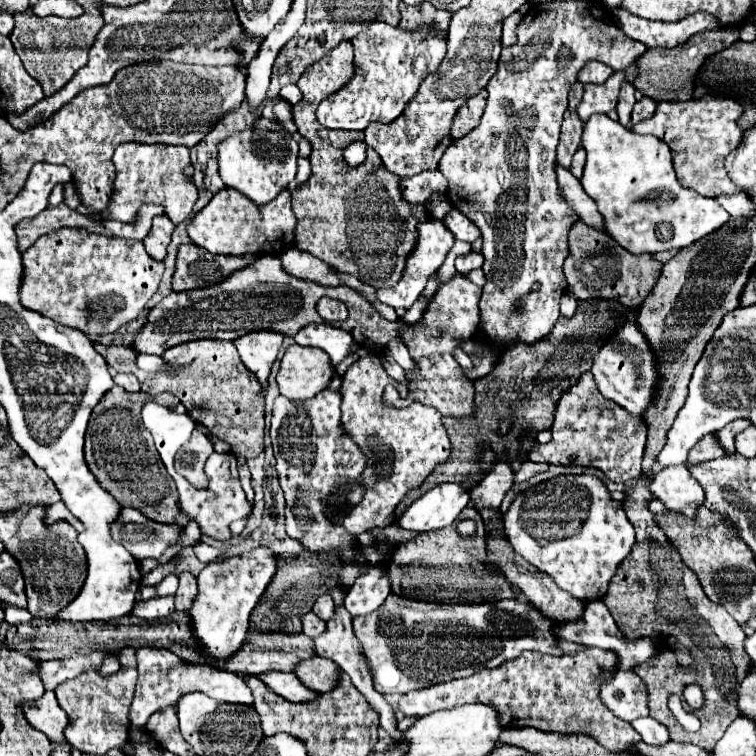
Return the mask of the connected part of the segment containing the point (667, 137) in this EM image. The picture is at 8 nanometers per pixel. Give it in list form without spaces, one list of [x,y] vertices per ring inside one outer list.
[[[706,94],[700,100],[688,102],[660,102],[656,114],[648,120],[632,126],[638,134],[652,134],[666,142],[672,150],[672,162],[676,170],[676,178],[682,186],[696,190],[706,198],[716,198],[722,194],[742,192],[726,174],[724,160],[726,156],[740,146],[744,138],[744,130],[738,126],[738,118],[742,116],[742,106],[732,98],[722,98],[714,94]]]

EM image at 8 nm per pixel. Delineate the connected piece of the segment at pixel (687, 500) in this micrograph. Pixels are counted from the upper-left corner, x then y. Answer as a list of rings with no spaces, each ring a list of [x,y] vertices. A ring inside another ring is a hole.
[[[668,466],[656,472],[650,490],[666,504],[668,510],[680,514],[696,514],[698,506],[706,500],[702,486],[692,478],[686,466]]]

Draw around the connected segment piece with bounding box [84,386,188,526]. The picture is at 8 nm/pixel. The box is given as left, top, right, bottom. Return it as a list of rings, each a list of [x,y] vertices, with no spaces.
[[[114,386],[92,410],[86,430],[84,458],[98,484],[108,494],[112,494],[120,506],[136,508],[154,522],[186,526],[188,520],[178,512],[178,490],[174,486],[174,480],[168,476],[162,460],[158,458],[152,434],[142,426],[140,410],[150,400],[156,400],[164,406],[178,404],[178,398],[172,394],[130,394],[120,386]]]

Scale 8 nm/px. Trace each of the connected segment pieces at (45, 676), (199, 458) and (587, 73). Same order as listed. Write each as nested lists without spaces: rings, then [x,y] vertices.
[[[96,650],[96,652],[86,654],[86,656],[76,654],[76,656],[62,658],[62,660],[40,662],[38,664],[38,676],[42,678],[42,684],[46,690],[54,690],[58,684],[78,676],[86,668],[100,668],[104,654],[106,654],[104,650]]]
[[[194,430],[192,438],[176,454],[176,462],[174,462],[176,472],[182,474],[196,488],[206,488],[208,478],[204,474],[204,464],[212,452],[214,448],[210,438],[204,436],[200,430]]]
[[[588,62],[582,70],[580,70],[580,74],[578,74],[578,80],[582,82],[582,84],[604,84],[608,78],[610,78],[610,74],[612,74],[612,70],[610,70],[610,66],[606,66],[606,64],[602,64],[602,62]]]

